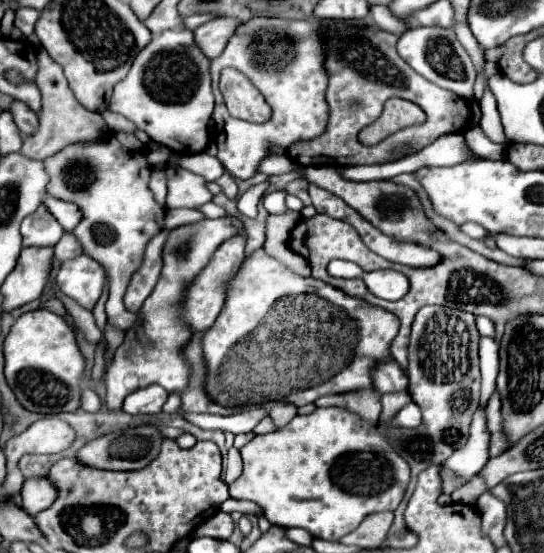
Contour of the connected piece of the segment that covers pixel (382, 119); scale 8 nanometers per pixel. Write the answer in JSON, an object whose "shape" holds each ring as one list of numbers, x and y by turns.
{"shape":[[391,98,385,102,381,116,371,126,365,126,359,132,359,140,363,144,377,144,383,138,387,138,389,134,397,132,399,128,411,126,411,124,421,124,421,122,425,122,425,112,419,106,415,106,407,100]]}

